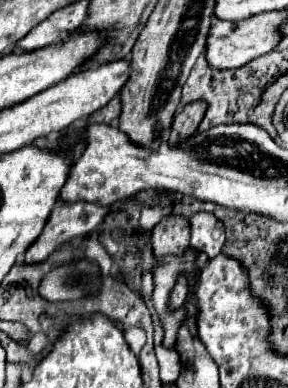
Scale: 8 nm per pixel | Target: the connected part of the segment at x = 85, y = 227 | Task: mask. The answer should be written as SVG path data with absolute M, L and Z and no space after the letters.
M58 201L44 225L44 231L28 247L22 259L26 263L44 261L60 243L72 241L76 237L84 237L90 231L94 231L102 223L110 207L112 205L102 207L100 203L88 203L88 201L78 201L78 203Z

